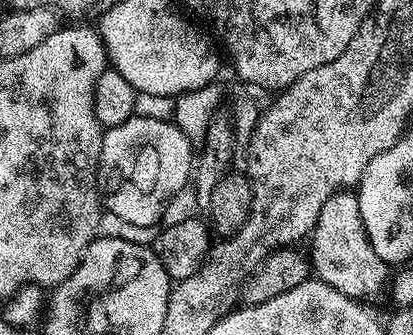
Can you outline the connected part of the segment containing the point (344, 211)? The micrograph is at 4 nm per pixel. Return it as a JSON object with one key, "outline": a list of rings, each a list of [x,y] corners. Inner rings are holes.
{"outline":[[[340,190],[325,202],[321,214],[317,214],[315,229],[309,237],[309,259],[314,275],[325,281],[333,290],[341,290],[350,300],[371,302],[389,288],[389,266],[373,250],[361,218],[358,195],[351,190]]]}

